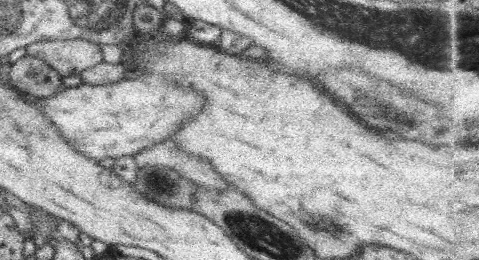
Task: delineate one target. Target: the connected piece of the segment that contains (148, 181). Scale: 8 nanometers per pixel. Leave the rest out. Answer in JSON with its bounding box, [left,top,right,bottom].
[131,166,199,210]

